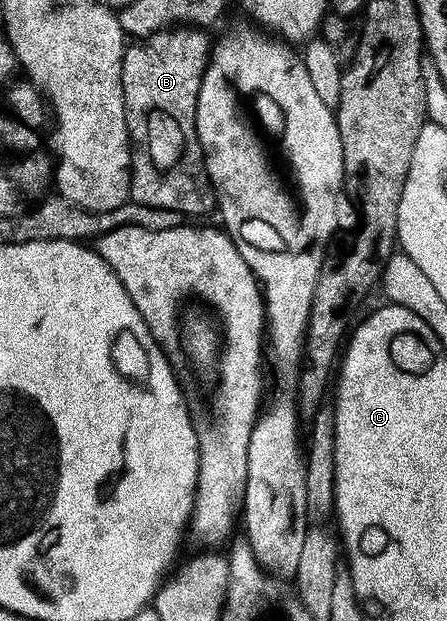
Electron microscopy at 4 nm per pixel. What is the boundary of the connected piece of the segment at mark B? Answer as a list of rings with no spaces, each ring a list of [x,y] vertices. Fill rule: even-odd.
[[[166,27],[149,37],[134,40],[123,55],[125,118],[131,146],[129,195],[140,205],[170,209],[182,215],[205,213],[215,205],[213,186],[205,174],[205,156],[197,138],[195,111],[199,87],[211,52],[211,37],[197,27]]]

